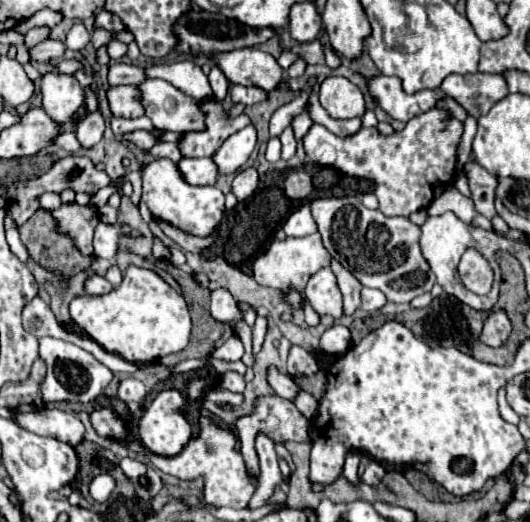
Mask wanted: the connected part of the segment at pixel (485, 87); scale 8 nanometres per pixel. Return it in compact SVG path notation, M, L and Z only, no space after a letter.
M495 73L451 75L443 81L441 89L445 95L457 99L465 111L477 119L509 93L507 81L503 77L495 77Z

